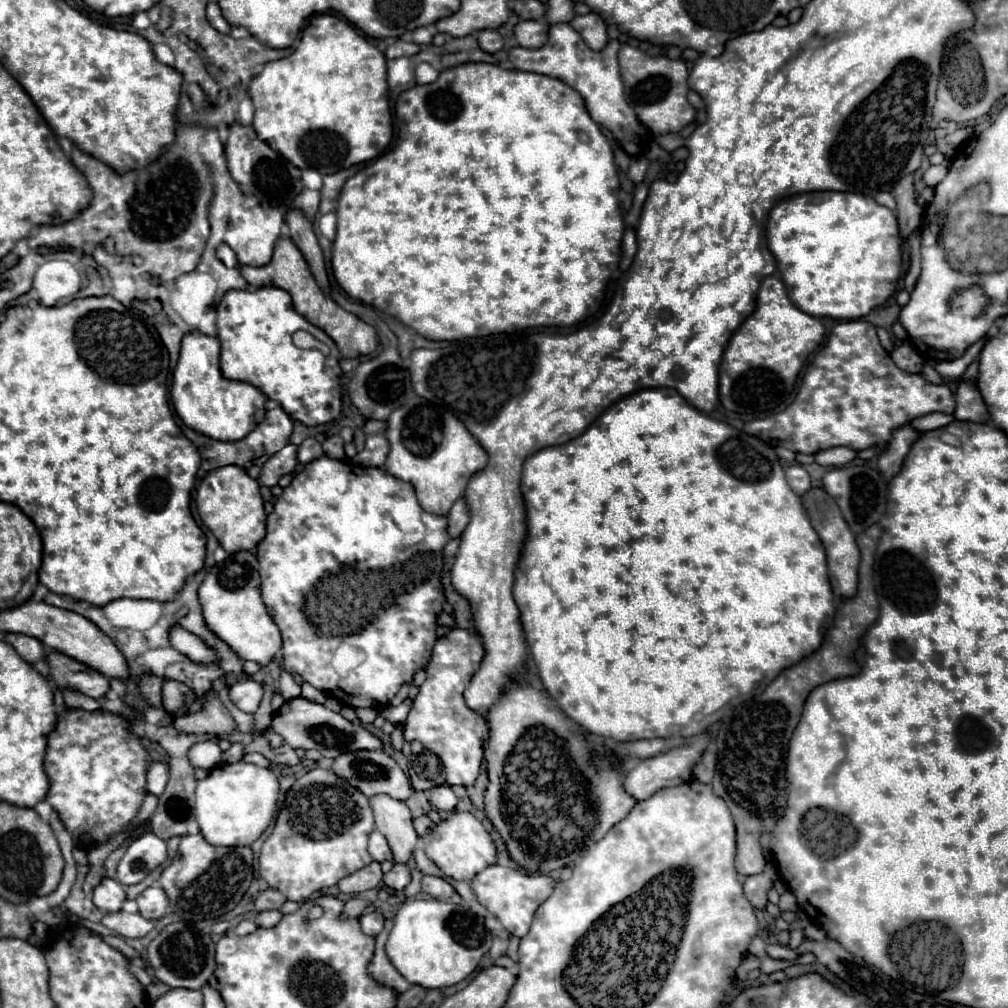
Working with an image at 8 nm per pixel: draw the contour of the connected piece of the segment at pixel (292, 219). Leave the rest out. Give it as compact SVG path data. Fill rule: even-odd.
M288 209L286 211L286 223L290 227L292 241L304 253L310 269L314 273L326 273L322 251L320 251L320 245L316 241L316 235L312 231L312 223L304 217L304 213L300 209Z

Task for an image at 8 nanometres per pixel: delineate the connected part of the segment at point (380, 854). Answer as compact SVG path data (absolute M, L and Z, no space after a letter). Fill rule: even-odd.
M378 831L370 833L370 841L368 841L368 853L372 855L374 861L392 861L392 849L386 841L386 837Z

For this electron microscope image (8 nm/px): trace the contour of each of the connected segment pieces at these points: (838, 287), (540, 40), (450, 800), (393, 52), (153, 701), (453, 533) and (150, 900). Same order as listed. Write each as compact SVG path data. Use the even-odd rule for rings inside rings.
M814 191L814 193L802 193L802 195L794 195L790 199L784 199L782 203L778 203L768 217L768 247L772 251L772 255L776 257L778 263L778 271L782 275L782 281L786 285L788 297L794 301L794 305L798 309L802 309L808 315L814 317L832 317L832 319L860 319L864 315L868 315L874 307L882 305L896 289L896 279L902 271L902 239L900 239L900 229L898 229L898 221L896 215L884 207L878 205L872 197L866 195L858 195L858 193L842 193L842 191Z
M520 21L514 27L514 35L520 47L538 49L546 43L548 37L548 25L544 21Z
M440 785L440 787L430 789L430 803L432 803L432 807L436 811L448 813L448 811L454 811L456 809L458 799L456 799L454 791L448 785Z
M396 39L388 49L386 49L386 57L388 59L396 59L396 57L412 57L420 51L420 47L416 43L406 43L402 39Z
M146 675L142 677L142 697L148 701L148 705L152 707L162 707L162 701L160 701L160 689L162 689L162 679L160 677L154 677L154 675Z
M464 495L452 505L452 509L450 509L450 513L448 513L448 533L450 533L450 537L458 537L462 531L464 531L464 527L468 525L468 521L470 521L470 511L468 511L468 505L466 505L466 499L464 499Z
M158 885L144 889L138 895L136 903L140 907L140 915L146 919L160 919L168 913L168 897L166 897L164 889Z

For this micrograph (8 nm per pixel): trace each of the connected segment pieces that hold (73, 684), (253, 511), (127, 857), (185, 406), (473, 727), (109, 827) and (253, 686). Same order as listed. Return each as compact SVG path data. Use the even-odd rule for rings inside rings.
M50 651L46 655L46 661L50 665L52 677L56 679L58 687L70 687L70 689L78 689L80 693L94 697L94 699L102 699L106 695L106 691L110 689L110 679L104 677L102 673L90 669L88 665L62 655L58 651Z
M238 465L218 467L200 481L196 509L202 523L216 535L228 553L236 553L238 549L254 549L266 535L266 511L262 505L260 485Z
M144 833L138 837L130 849L124 853L116 879L124 885L136 885L140 883L150 871L154 871L158 865L166 861L166 841L162 841L154 833Z
M200 331L186 333L182 339L180 359L174 369L170 397L178 417L194 431L220 441L240 441L246 437L246 433L250 433L250 429L254 429L254 425L258 425L258 421L262 421L266 413L266 397L250 383L222 377L218 357L220 341L216 337L204 335Z
M450 629L438 637L432 657L426 665L426 681L412 703L408 719L404 723L404 739L420 741L426 749L436 753L444 765L446 781L450 785L472 785L480 775L484 761L484 743L488 741L488 721L472 711L464 701L464 689L470 685L472 675L478 671L484 659L484 645L474 631Z
M66 709L58 715L56 727L48 733L48 747L44 759L44 771L50 783L46 801L54 807L66 831L80 843L100 845L106 843L112 835L124 831L136 817L148 789L146 789L146 771L152 763L150 753L144 749L140 737L132 733L132 727L126 719L110 711L80 711Z
M248 677L248 679L242 679L242 681L238 679L238 681L228 689L228 693L230 693L232 703L234 703L238 709L242 709L242 711L246 711L246 713L256 713L260 701L262 701L264 689L262 689L260 683L256 683L254 679Z

